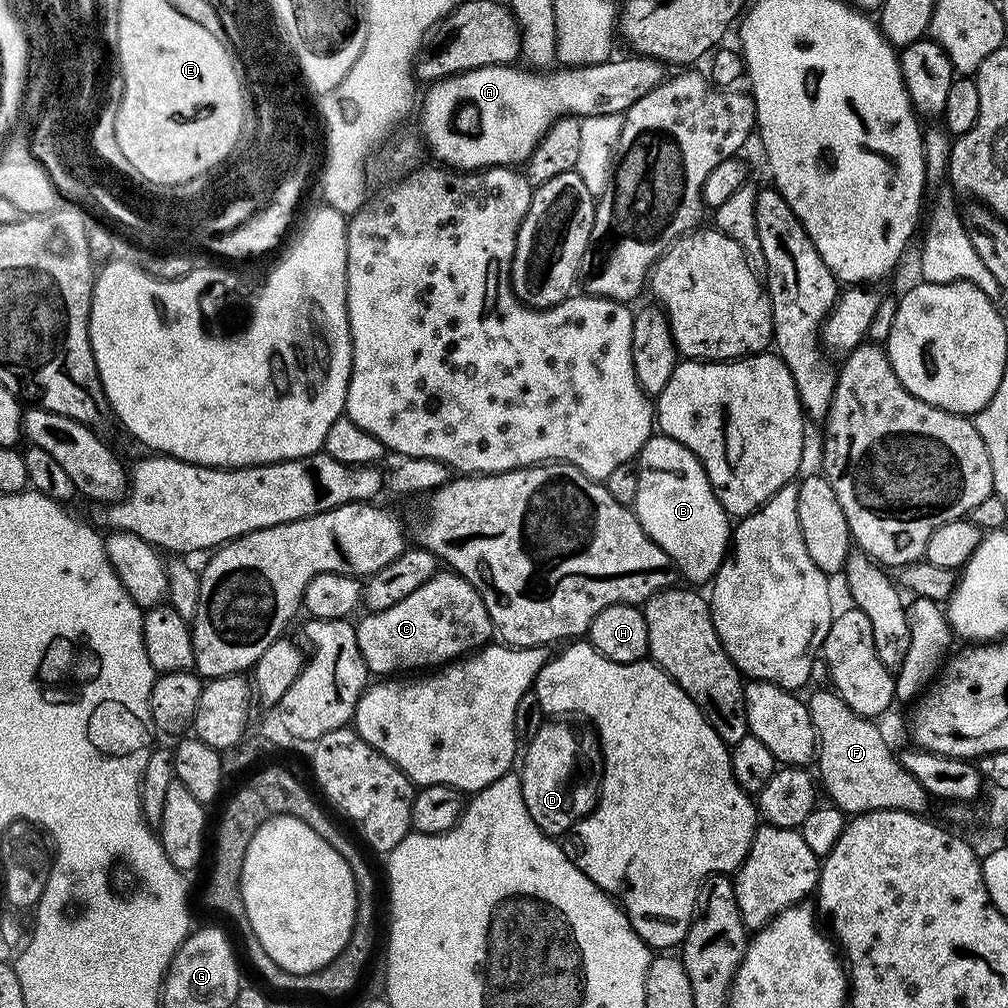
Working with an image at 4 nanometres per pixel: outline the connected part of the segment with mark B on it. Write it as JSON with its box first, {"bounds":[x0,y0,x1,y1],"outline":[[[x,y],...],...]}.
{"bounds":[634,434,734,585],"outline":[[[653,434],[638,457],[638,494],[634,505],[644,533],[669,556],[689,585],[707,585],[729,553],[734,524],[716,496],[700,460],[674,438]]]}

